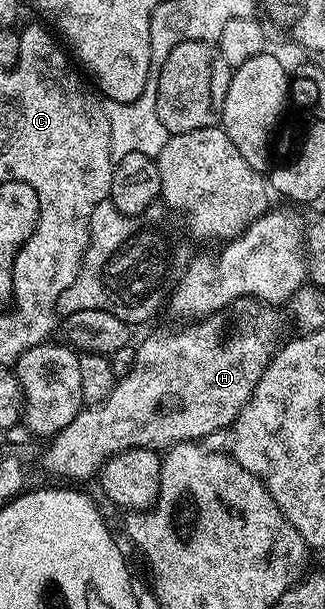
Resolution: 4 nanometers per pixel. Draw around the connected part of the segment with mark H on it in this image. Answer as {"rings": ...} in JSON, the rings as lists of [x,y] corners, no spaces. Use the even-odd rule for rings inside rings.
{"rings":[[[238,298],[232,304],[228,304],[223,310],[215,310],[212,314],[207,314],[205,318],[199,318],[191,321],[189,324],[182,324],[179,330],[162,330],[159,334],[150,334],[142,343],[137,343],[134,352],[134,363],[132,368],[123,378],[117,379],[112,388],[112,392],[108,396],[108,400],[104,400],[98,406],[86,406],[78,413],[76,420],[72,420],[72,424],[68,424],[68,428],[64,428],[49,441],[46,451],[42,454],[42,466],[50,474],[55,474],[58,478],[67,478],[67,483],[82,484],[78,482],[86,482],[90,477],[97,475],[101,471],[102,466],[112,456],[116,456],[125,450],[135,450],[136,448],[144,448],[145,450],[165,451],[171,446],[175,446],[178,442],[193,442],[195,440],[206,440],[209,434],[214,434],[217,430],[233,427],[238,414],[244,408],[244,404],[248,404],[248,400],[252,396],[252,392],[256,388],[256,384],[260,380],[260,376],[266,371],[266,365],[270,363],[276,351],[279,349],[280,341],[278,337],[282,334],[282,318],[278,315],[279,311],[275,307],[267,306],[265,302],[259,302],[257,298]]]}

